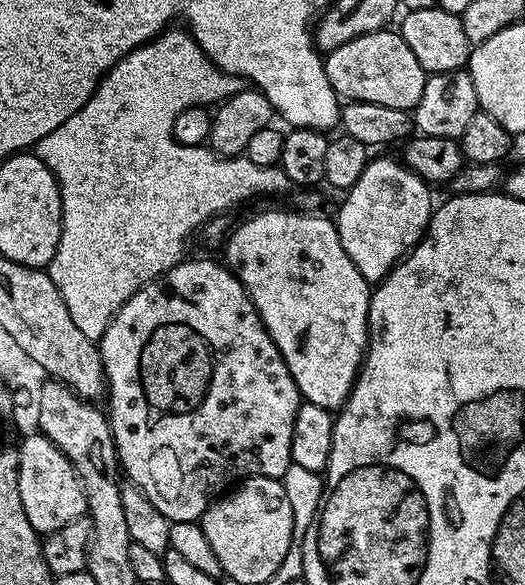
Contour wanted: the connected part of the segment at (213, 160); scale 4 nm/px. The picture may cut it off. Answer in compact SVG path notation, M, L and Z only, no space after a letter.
M174 31L159 32L149 44L142 44L124 58L120 58L120 62L116 62L116 66L112 66L110 71L102 77L98 89L94 91L92 98L88 98L86 105L80 110L76 110L76 114L72 114L72 118L68 118L68 122L56 126L56 130L52 130L52 134L44 134L44 138L40 138L40 142L32 149L34 155L40 158L40 162L44 162L44 166L48 166L48 170L52 170L62 199L62 233L60 234L60 242L56 246L56 254L48 265L48 273L52 282L55 283L56 289L59 290L64 305L67 306L77 329L84 334L85 338L95 342L101 341L104 330L110 325L112 318L120 310L120 306L124 306L124 302L128 302L128 298L132 298L132 294L136 294L136 290L140 290L148 282L157 280L159 276L163 276L165 272L182 263L187 255L186 243L189 242L190 235L197 228L199 231L207 220L229 213L228 210L233 204L242 204L245 200L252 199L253 196L274 196L277 192L291 191L292 188L288 174L284 174L284 170L280 166L269 168L268 166L256 166L245 158L223 158L209 147L184 146L174 140L174 123L184 110L217 105L230 96L235 96L237 92L243 91L244 88L243 81L239 77L230 76L227 72L220 71L206 57L204 50L195 42L189 31Z

